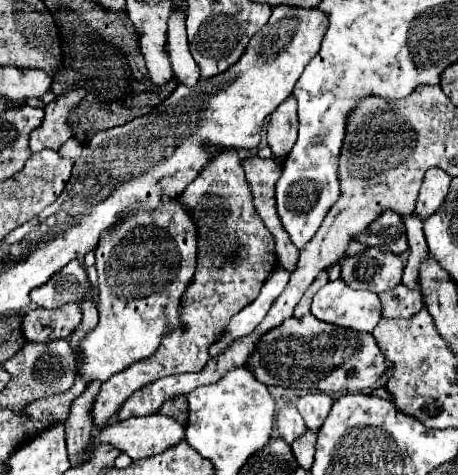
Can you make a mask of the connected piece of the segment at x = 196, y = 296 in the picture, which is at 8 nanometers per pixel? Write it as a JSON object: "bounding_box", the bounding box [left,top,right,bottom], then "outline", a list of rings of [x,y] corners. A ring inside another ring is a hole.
{"bounding_box":[90,150,278,428],"outline":[[[230,150],[230,154],[218,154],[218,158],[214,158],[214,162],[210,162],[210,166],[206,166],[206,170],[188,186],[178,202],[190,210],[198,236],[196,274],[180,300],[182,326],[166,334],[156,354],[136,362],[130,370],[116,374],[100,386],[90,410],[94,428],[104,426],[136,390],[156,382],[158,378],[202,370],[210,360],[210,344],[218,340],[236,312],[256,300],[262,284],[278,264],[274,238],[254,208],[250,184],[234,150]],[[218,256],[236,256],[238,262],[228,264],[224,260],[216,260]]]}

